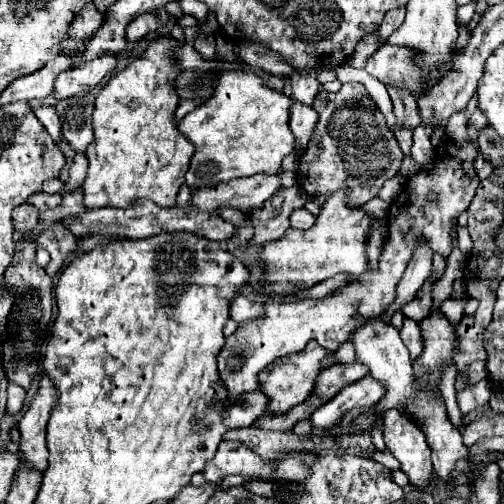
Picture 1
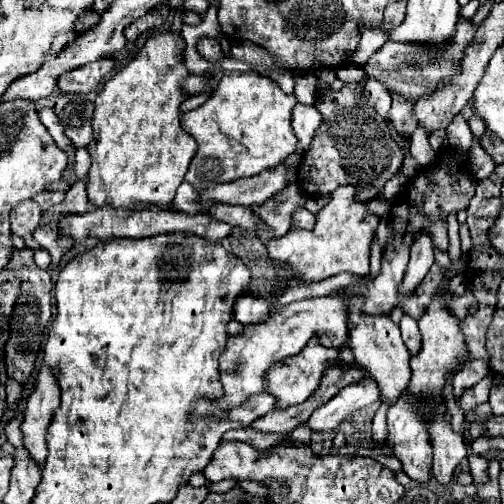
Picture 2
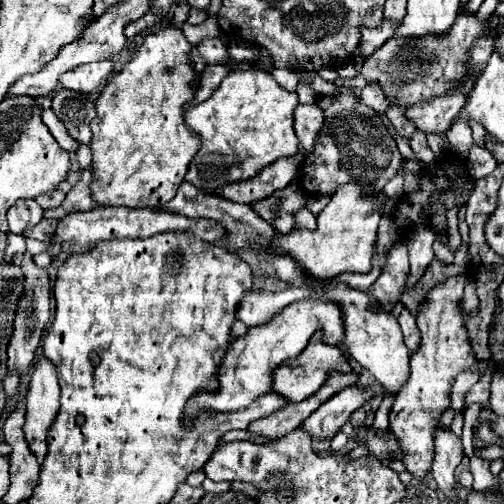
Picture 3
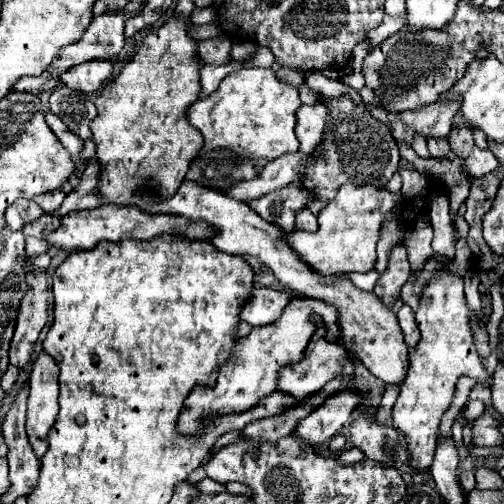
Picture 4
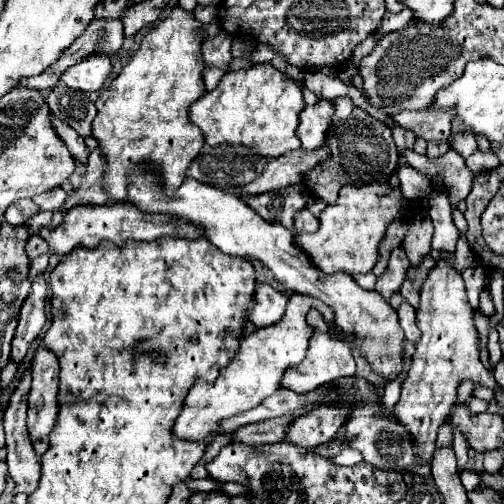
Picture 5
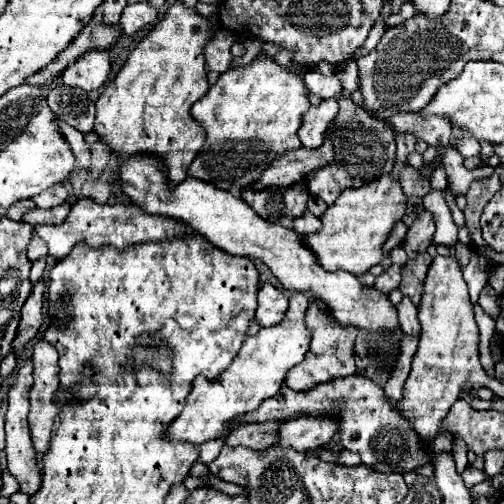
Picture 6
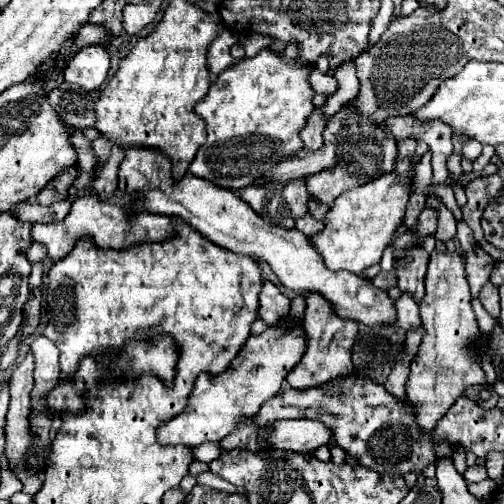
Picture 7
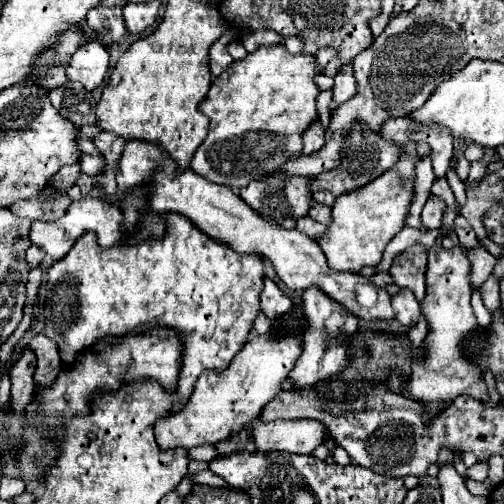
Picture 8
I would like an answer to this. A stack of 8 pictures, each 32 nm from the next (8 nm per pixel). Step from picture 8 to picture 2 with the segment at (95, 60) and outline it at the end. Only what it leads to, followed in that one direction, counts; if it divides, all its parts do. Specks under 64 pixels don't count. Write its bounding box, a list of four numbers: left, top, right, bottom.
[58,58,116,94]

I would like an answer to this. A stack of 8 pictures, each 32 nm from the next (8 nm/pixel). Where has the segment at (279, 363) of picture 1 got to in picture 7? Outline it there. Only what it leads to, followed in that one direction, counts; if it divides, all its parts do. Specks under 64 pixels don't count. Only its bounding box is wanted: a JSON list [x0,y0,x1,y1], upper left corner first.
[286,296,358,390]

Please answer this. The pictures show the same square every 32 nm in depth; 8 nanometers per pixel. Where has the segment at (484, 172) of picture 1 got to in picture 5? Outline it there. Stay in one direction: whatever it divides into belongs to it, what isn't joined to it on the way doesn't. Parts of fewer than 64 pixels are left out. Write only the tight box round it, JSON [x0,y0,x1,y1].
[465,150,500,173]

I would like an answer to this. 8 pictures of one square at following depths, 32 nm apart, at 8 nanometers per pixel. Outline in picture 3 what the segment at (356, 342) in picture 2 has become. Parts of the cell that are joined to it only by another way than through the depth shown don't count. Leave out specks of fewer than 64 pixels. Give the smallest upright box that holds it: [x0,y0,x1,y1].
[322,284,410,394]

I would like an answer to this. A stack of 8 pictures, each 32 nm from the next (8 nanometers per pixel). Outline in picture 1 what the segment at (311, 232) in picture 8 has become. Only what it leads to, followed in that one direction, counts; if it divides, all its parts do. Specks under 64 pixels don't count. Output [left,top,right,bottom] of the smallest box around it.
[290,208,316,230]

